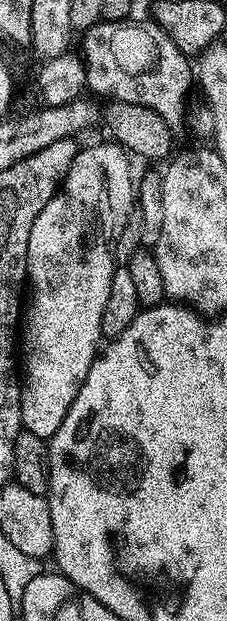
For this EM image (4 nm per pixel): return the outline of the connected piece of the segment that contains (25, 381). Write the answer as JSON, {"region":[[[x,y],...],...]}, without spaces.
{"region":[[[81,146],[77,150],[74,161],[70,165],[68,175],[63,181],[62,186],[57,190],[56,196],[47,203],[42,209],[42,213],[38,213],[38,217],[34,221],[34,225],[30,229],[30,245],[28,246],[28,277],[27,282],[30,284],[32,291],[32,312],[27,312],[26,326],[22,331],[22,386],[20,389],[20,404],[22,405],[22,417],[20,422],[23,430],[34,433],[38,437],[51,440],[54,433],[58,433],[58,425],[62,425],[62,421],[66,417],[66,413],[70,409],[70,405],[74,401],[74,397],[78,393],[80,383],[86,377],[86,372],[90,366],[90,357],[94,353],[98,340],[101,338],[100,333],[100,310],[102,303],[106,301],[106,293],[110,289],[110,277],[114,273],[118,256],[118,233],[120,232],[120,222],[124,216],[124,208],[126,206],[126,198],[124,199],[124,181],[125,176],[119,166],[111,158],[105,157],[100,153],[93,153],[90,149]]]}

